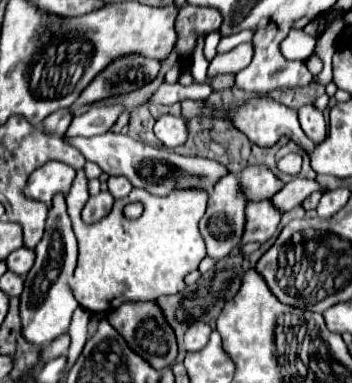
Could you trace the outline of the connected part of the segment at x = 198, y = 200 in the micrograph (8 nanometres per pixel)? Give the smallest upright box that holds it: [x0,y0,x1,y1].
[65,169,207,313]

